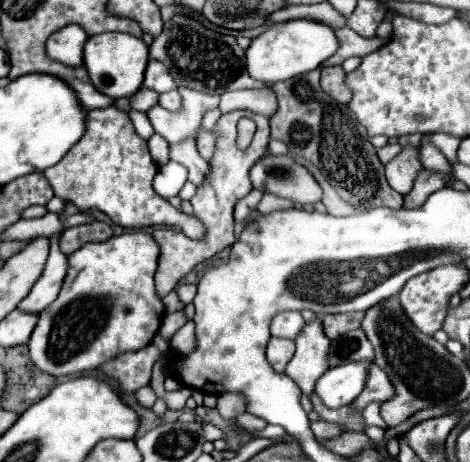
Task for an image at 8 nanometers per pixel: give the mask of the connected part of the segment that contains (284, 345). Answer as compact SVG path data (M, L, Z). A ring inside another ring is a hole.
M272 337L268 341L268 347L266 347L266 357L268 357L270 367L276 373L283 373L286 365L294 356L295 348L295 343L292 343L292 341L284 341L284 339Z

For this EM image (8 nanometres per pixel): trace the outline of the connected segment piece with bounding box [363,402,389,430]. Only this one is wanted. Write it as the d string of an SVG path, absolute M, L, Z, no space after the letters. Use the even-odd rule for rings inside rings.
M372 402L363 411L363 417L367 426L377 426L384 430L389 427L380 414L380 403Z

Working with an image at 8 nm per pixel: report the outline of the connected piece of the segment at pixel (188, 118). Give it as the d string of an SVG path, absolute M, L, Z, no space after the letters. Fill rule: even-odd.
M178 89L178 91L184 99L182 111L172 113L172 111L166 111L164 107L160 107L160 105L156 105L154 109L148 111L148 119L150 119L152 127L170 145L178 145L178 143L182 143L190 137L194 139L198 129L200 129L200 121L204 117L204 113L218 107L216 95L196 93L194 89Z

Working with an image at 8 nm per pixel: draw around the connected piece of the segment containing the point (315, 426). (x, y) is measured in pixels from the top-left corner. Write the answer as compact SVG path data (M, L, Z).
M325 421L312 422L310 427L314 433L314 436L320 443L325 440L337 437L344 432L341 427Z

